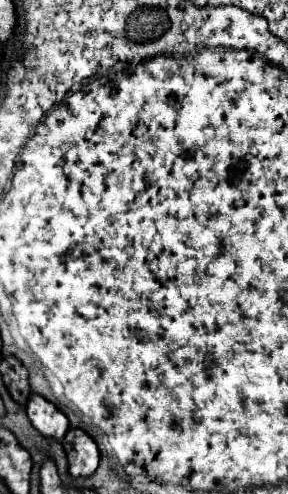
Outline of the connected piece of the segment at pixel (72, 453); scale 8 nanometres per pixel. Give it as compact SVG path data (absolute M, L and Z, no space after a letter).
M70 429L64 435L62 445L68 455L72 477L90 477L96 471L100 453L90 435L86 435L82 429Z

